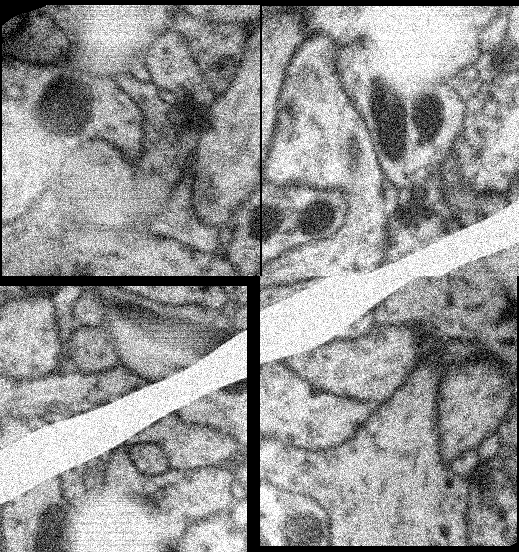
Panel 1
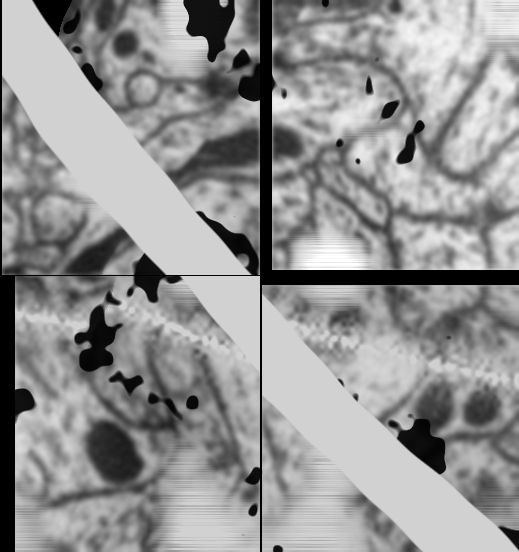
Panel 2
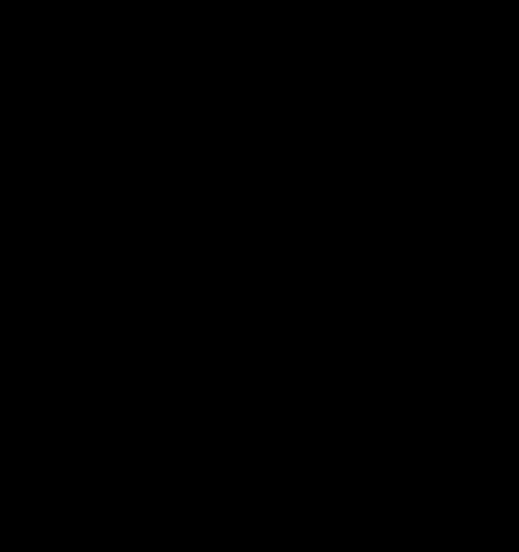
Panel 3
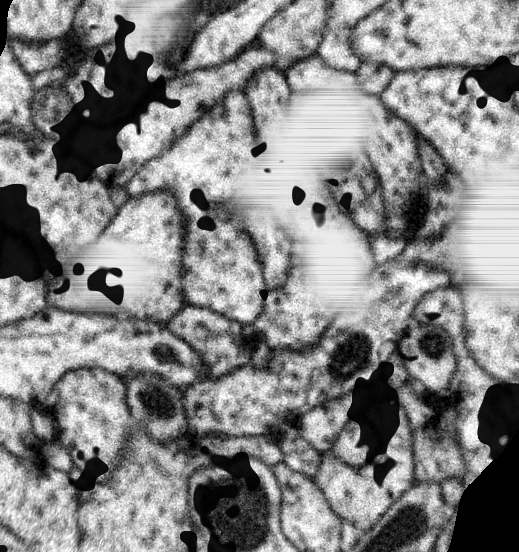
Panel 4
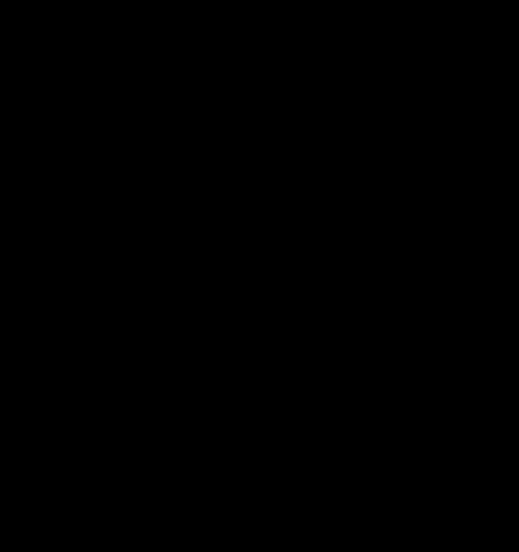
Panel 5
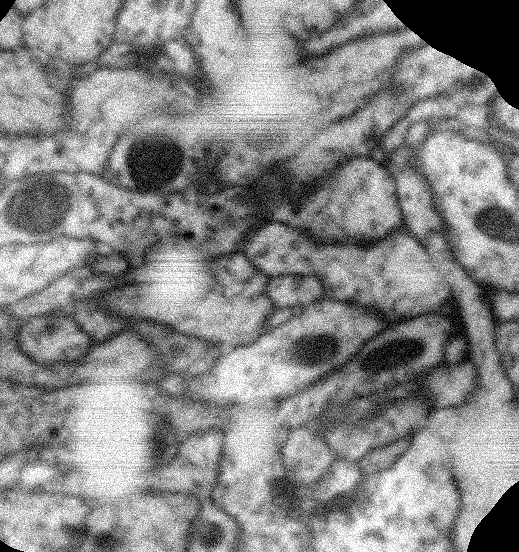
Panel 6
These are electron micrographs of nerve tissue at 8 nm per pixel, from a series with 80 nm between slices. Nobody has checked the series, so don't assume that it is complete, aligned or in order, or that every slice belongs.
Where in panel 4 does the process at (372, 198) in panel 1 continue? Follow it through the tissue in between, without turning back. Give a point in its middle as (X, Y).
(218, 161)

